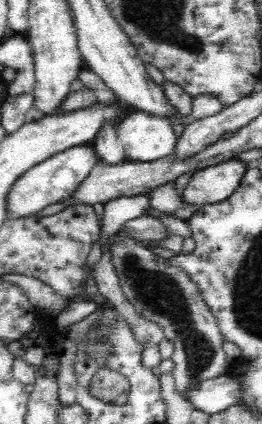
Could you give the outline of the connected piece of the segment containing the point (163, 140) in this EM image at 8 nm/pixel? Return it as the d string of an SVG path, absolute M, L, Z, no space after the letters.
M130 110L117 124L115 131L127 158L133 162L153 162L171 155L177 136L167 118Z

